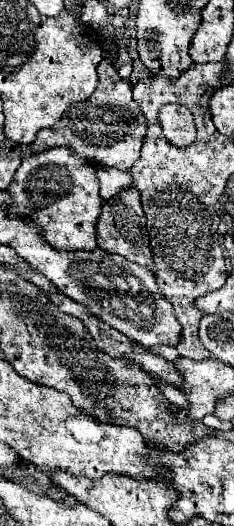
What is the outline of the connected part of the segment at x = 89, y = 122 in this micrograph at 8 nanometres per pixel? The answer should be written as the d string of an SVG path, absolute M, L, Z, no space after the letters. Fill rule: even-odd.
M103 52L103 60L97 66L97 76L99 76L97 90L91 94L89 100L77 104L77 110L73 108L69 110L69 116L65 118L63 128L59 126L59 128L39 130L37 138L29 144L29 148L35 154L49 148L57 148L57 146L69 146L69 150L73 150L77 156L85 158L87 162L97 162L97 164L113 166L119 170L129 170L137 162L143 136L147 130L147 120L139 110L137 102L133 102L129 82L125 82L117 74L113 62L109 62L107 52Z

